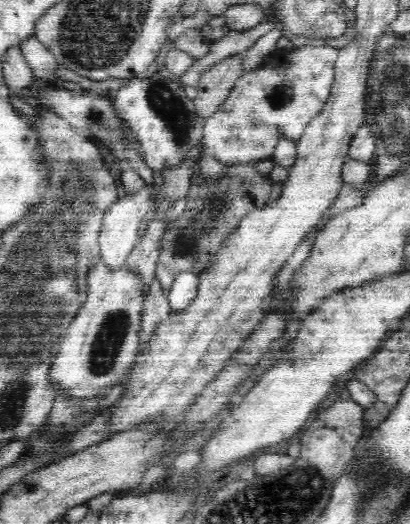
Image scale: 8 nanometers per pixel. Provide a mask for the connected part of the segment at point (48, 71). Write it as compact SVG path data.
M35 35L22 40L19 46L27 63L31 66L35 79L57 82L55 70L59 67L58 61L47 46L43 45Z

